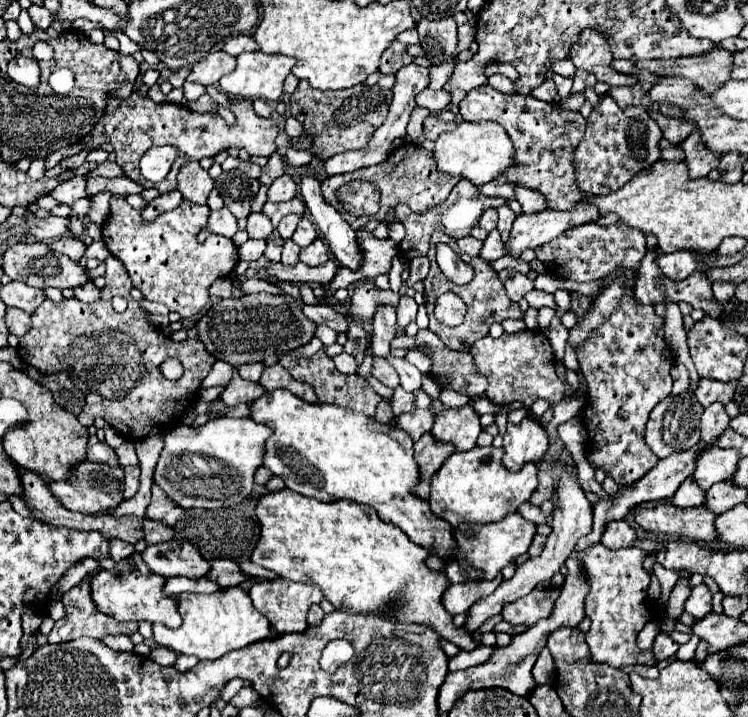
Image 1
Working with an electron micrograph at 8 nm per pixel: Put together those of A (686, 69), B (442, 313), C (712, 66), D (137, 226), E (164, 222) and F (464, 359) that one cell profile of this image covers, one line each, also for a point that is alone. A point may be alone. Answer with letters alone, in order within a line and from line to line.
A C
B
D E
F

